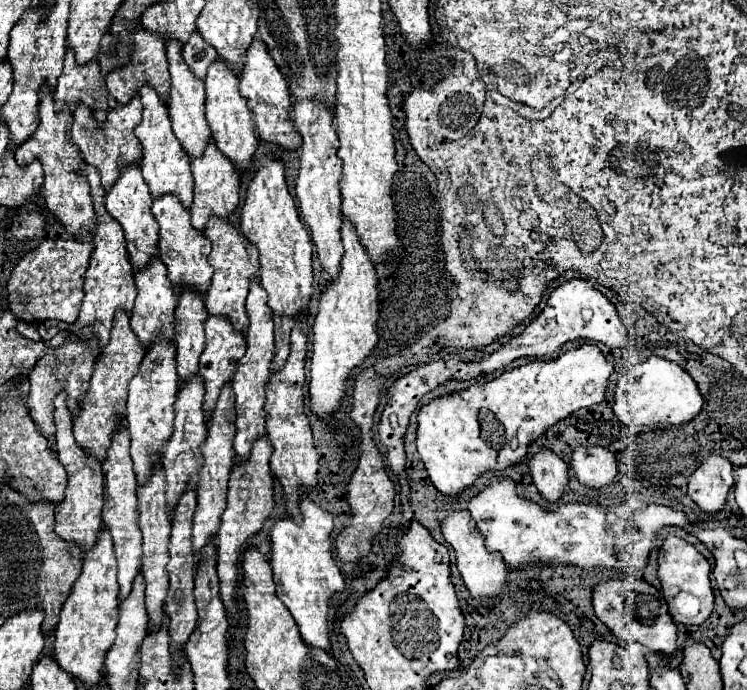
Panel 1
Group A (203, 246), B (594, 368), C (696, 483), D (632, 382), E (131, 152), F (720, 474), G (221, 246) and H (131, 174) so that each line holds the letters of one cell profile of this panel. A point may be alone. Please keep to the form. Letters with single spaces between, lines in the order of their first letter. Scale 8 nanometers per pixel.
A
B
C F
D
E
G
H

